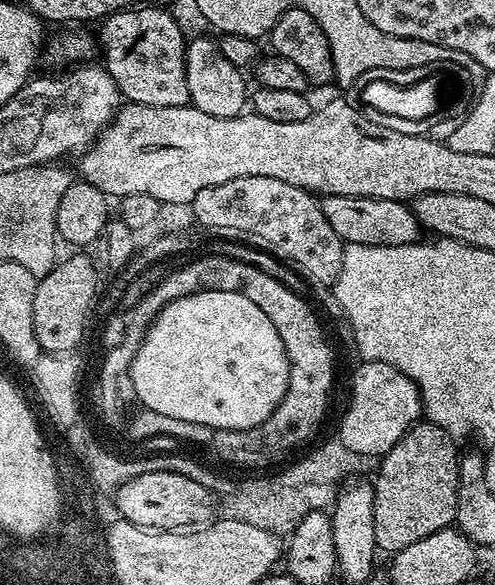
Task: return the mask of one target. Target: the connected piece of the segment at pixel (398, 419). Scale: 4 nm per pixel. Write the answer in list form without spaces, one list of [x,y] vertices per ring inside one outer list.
[[[363,361],[351,377],[351,402],[347,414],[339,425],[337,437],[358,457],[382,458],[384,453],[398,443],[408,433],[411,426],[420,420],[423,413],[423,400],[419,388],[397,367],[380,361]]]

